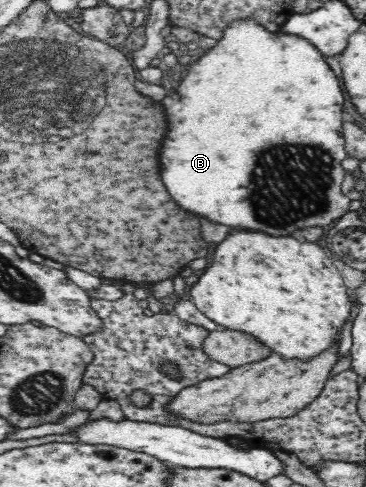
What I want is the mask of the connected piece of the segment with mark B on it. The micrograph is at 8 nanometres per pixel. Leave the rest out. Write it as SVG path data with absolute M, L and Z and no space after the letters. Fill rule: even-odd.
M250 19L233 21L225 29L223 37L217 44L190 66L186 77L181 80L173 93L173 95L167 94L161 101L167 125L159 151L159 165L161 165L161 181L177 207L191 215L196 215L199 219L215 221L217 225L225 225L235 231L257 231L269 237L291 237L295 231L301 229L325 227L349 212L347 208L350 199L343 194L341 187L345 177L341 163L348 157L341 129L345 99L339 81L325 62L325 57L308 41L298 35L283 35L280 30L269 33ZM279 165L291 165L281 181L279 181Z

